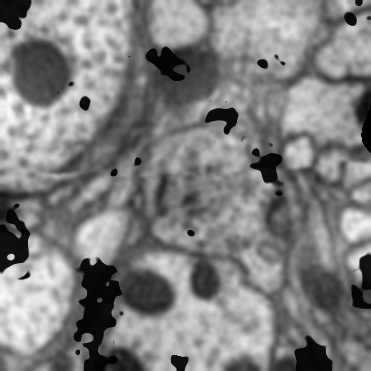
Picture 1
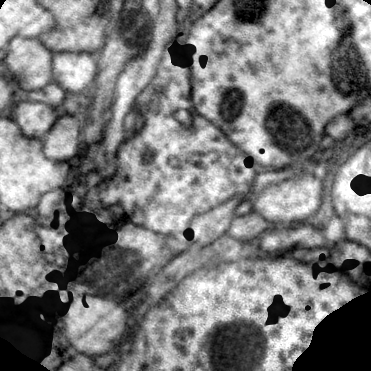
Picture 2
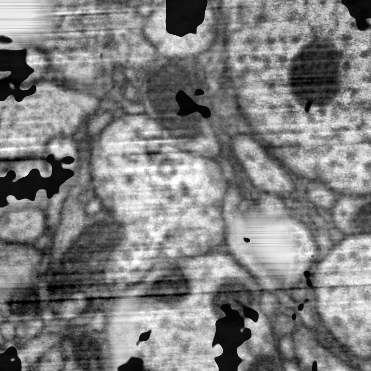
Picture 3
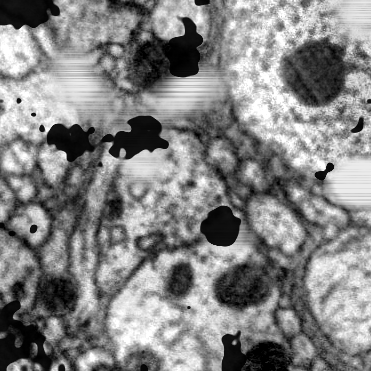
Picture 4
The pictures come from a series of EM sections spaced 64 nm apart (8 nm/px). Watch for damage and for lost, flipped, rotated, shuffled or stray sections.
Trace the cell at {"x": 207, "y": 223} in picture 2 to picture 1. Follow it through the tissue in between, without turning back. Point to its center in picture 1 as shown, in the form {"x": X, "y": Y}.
{"x": 126, "y": 169}

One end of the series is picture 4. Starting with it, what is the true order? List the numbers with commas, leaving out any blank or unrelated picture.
4, 2, 1, 3

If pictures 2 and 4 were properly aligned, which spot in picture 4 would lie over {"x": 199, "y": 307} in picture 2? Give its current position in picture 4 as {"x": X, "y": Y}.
{"x": 261, "y": 90}

